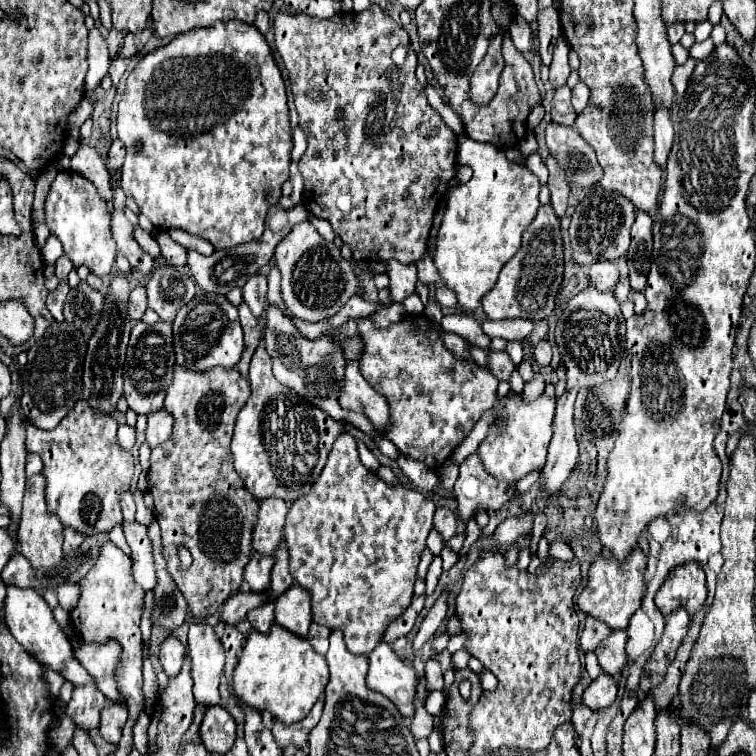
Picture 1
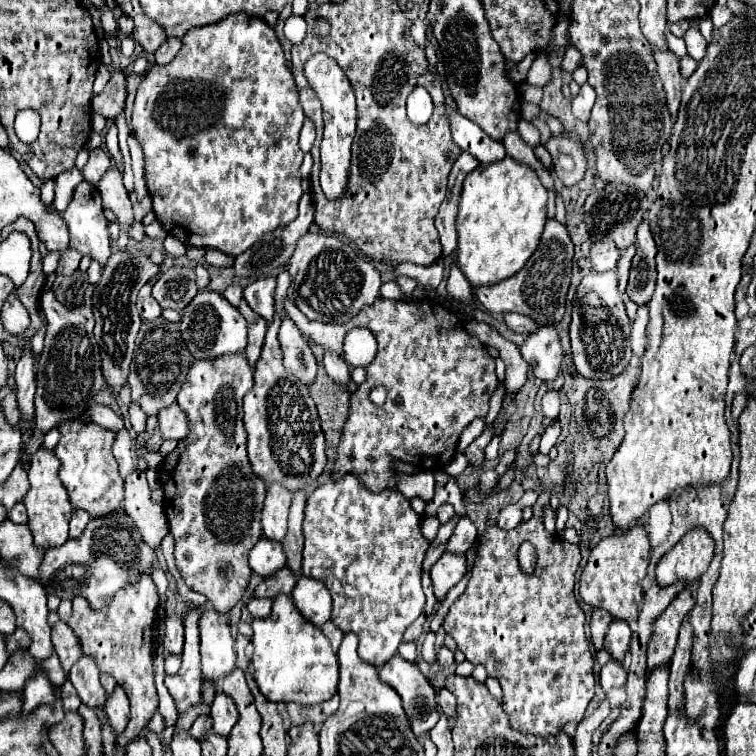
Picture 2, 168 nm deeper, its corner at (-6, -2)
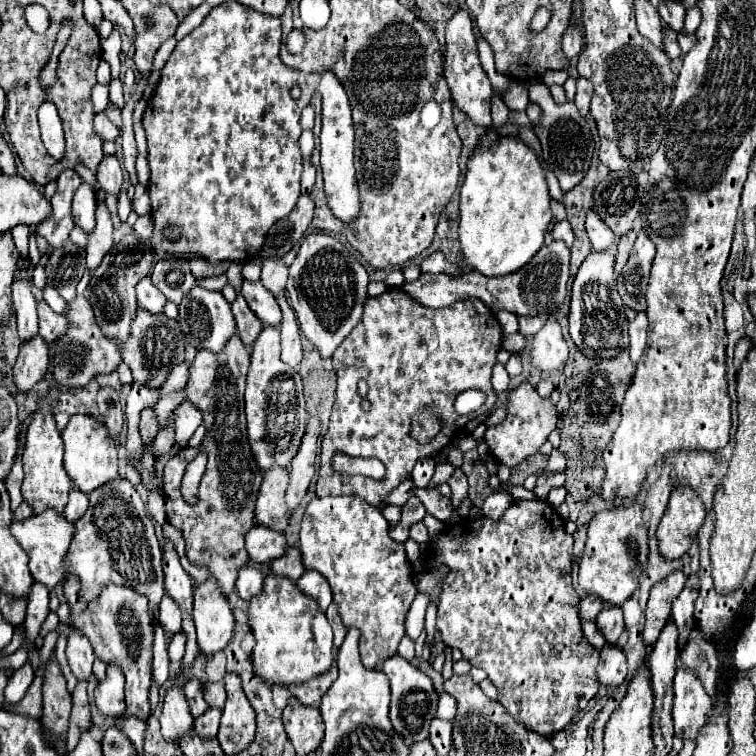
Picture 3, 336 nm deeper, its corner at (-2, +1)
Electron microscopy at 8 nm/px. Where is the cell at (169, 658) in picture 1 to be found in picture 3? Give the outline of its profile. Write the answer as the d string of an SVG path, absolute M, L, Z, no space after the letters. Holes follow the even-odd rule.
M168 596L162 598L158 620L160 620L160 626L164 628L164 632L168 632L168 634L178 634L178 632L182 630L182 628L180 628L180 620L182 620L182 618L180 618L180 610L178 610L178 606L174 604L172 598L168 598Z

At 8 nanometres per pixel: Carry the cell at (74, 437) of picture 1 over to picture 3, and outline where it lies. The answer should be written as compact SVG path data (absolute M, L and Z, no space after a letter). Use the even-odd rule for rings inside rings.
M86 414L70 416L70 422L62 432L62 438L64 438L64 468L70 480L74 482L74 486L82 494L90 494L98 486L104 486L120 478L116 446L110 440L106 440L106 428L98 418Z

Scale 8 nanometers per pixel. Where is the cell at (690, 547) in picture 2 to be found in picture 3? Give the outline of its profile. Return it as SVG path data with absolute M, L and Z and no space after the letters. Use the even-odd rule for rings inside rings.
M674 490L668 510L656 530L660 556L668 562L682 558L690 550L704 518L706 510L694 490Z

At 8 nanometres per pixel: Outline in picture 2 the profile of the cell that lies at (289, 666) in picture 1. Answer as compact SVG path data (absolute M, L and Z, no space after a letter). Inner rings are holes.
M280 593L274 597L270 615L254 617L252 629L254 679L268 701L316 705L328 701L336 693L338 659L330 647L330 641L324 637L322 629L310 625L310 621L298 613L298 607L290 601L290 595Z

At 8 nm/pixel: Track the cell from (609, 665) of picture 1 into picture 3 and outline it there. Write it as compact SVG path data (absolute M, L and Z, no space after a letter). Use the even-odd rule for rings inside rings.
M604 606L604 610L596 618L596 626L600 634L606 638L608 644L618 644L622 632L624 632L624 620L622 620L622 610L616 606Z

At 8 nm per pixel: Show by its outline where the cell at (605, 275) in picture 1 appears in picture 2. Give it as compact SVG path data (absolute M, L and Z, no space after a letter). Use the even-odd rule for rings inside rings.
M598 237L598 241L592 243L590 259L594 271L612 271L618 265L620 249L614 245L614 241L610 241L610 237Z

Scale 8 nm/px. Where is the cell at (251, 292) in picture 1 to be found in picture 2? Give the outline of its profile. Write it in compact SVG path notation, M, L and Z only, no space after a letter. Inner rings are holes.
M274 277L258 279L244 289L244 299L248 301L248 305L260 317L264 317L268 323L274 319L274 311L276 311L274 309L274 289L276 289L276 279Z

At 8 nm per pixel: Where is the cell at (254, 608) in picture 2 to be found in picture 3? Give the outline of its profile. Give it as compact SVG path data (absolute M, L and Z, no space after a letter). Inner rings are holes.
M244 566L240 570L238 580L236 580L236 590L242 600L250 602L254 596L258 596L262 592L262 586L264 586L264 576L260 574L260 570L256 570L252 566Z

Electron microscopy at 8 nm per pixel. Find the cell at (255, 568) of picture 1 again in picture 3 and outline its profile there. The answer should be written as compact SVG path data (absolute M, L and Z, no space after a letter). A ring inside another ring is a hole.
M254 526L246 534L246 550L252 562L272 562L286 552L286 538L282 532L274 532L266 526Z

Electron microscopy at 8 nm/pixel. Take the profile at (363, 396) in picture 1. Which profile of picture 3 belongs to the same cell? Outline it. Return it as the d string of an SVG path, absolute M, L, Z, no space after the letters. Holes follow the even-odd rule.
M314 232L314 234L306 234L306 238L302 240L296 260L290 266L290 274L288 274L288 296L290 296L290 304L298 316L302 334L314 344L314 348L320 352L322 358L332 358L336 346L350 334L350 330L358 324L358 320L362 318L364 312L364 302L368 300L368 288L370 284L370 276L366 272L366 268L352 256L352 252L334 236L326 234L326 232Z

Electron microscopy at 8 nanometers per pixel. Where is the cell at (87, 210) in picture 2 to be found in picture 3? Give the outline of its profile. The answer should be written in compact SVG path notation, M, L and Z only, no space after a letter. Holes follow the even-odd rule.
M82 184L72 200L72 214L74 214L74 226L82 228L84 234L90 234L90 230L96 228L96 194L88 184Z

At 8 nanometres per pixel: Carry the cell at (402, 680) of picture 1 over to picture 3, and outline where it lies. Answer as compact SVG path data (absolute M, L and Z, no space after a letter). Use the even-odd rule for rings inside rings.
M394 654L384 660L382 672L388 676L390 686L392 686L392 702L390 702L390 720L394 724L394 730L406 738L408 744L420 742L428 738L428 726L432 718L436 716L436 704L438 704L438 694L432 686L432 680L422 674L412 662L404 660L402 656Z

